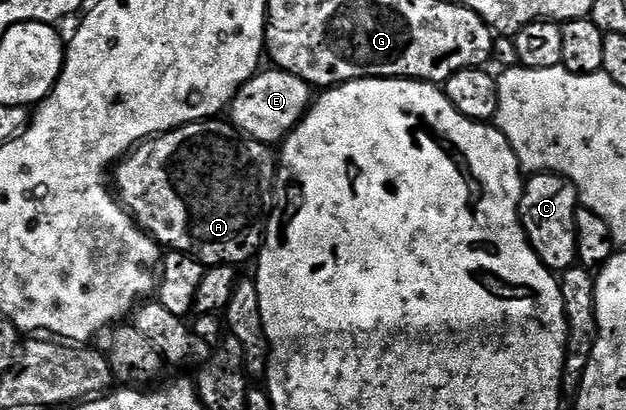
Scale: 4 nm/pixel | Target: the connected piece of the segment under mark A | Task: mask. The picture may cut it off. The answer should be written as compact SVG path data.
M226 120L194 121L136 145L118 162L113 185L123 208L131 214L135 224L150 233L164 250L187 253L204 267L239 267L242 261L250 257L252 260L262 249L273 213L271 204L275 201L277 157L271 153L274 153L272 146L246 137Z

